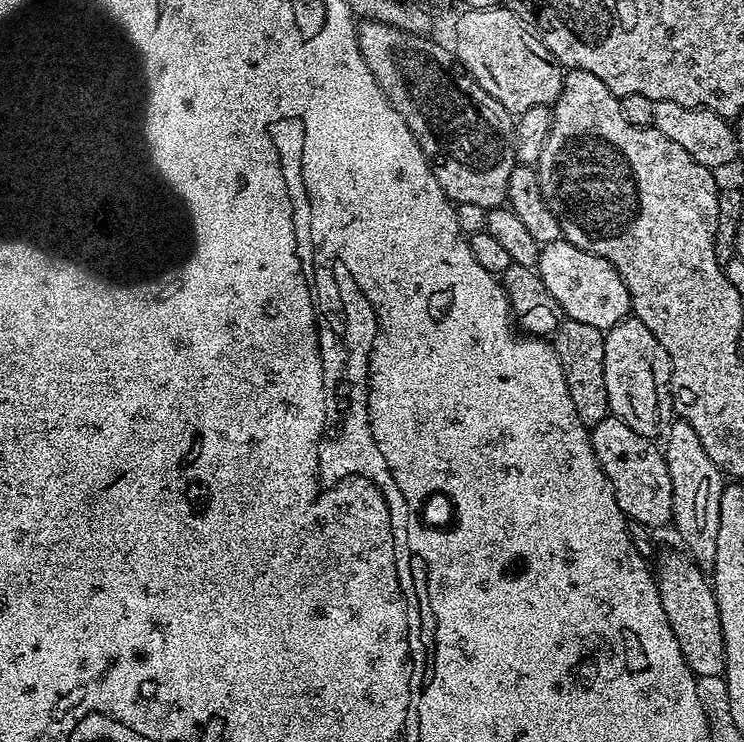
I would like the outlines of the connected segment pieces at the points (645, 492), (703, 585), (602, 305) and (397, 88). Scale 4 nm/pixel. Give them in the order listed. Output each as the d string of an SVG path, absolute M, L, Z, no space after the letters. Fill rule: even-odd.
M608 415L605 420L591 425L592 449L618 498L618 506L624 511L629 521L644 524L650 530L657 530L663 524L672 524L672 507L674 506L674 490L670 486L670 470L664 461L661 445L655 439L638 434L626 426L618 417Z
M664 552L655 557L654 575L658 594L662 598L662 610L666 610L666 618L674 630L674 638L678 638L678 646L682 650L682 658L690 666L696 677L723 677L726 650L722 638L722 618L718 614L716 589L710 583L705 569L692 561L691 556L680 552Z
M561 238L539 249L535 269L567 319L586 322L586 326L601 330L613 328L618 322L629 319L632 299L626 290L626 282L622 282L618 270L606 262L606 258L578 250L578 246Z
M366 20L359 25L356 33L356 41L358 42L360 53L366 62L366 66L370 68L370 74L378 82L378 86L382 90L384 97L390 102L390 106L394 106L394 110L402 116L402 122L410 128L410 134L414 136L418 142L418 146L428 158L428 165L432 167L434 178L438 178L438 186L442 186L442 190L448 195L449 200L455 202L457 205L473 203L487 210L501 207L508 198L508 183L510 182L510 174L514 167L514 152L512 149L514 144L514 120L510 113L504 109L502 102L490 98L490 94L486 94L486 90L482 90L482 86L478 86L475 80L457 63L453 53L449 49L447 52L440 44L431 44L431 39L423 36L415 36L409 32L403 32L394 26L386 26L382 22Z

